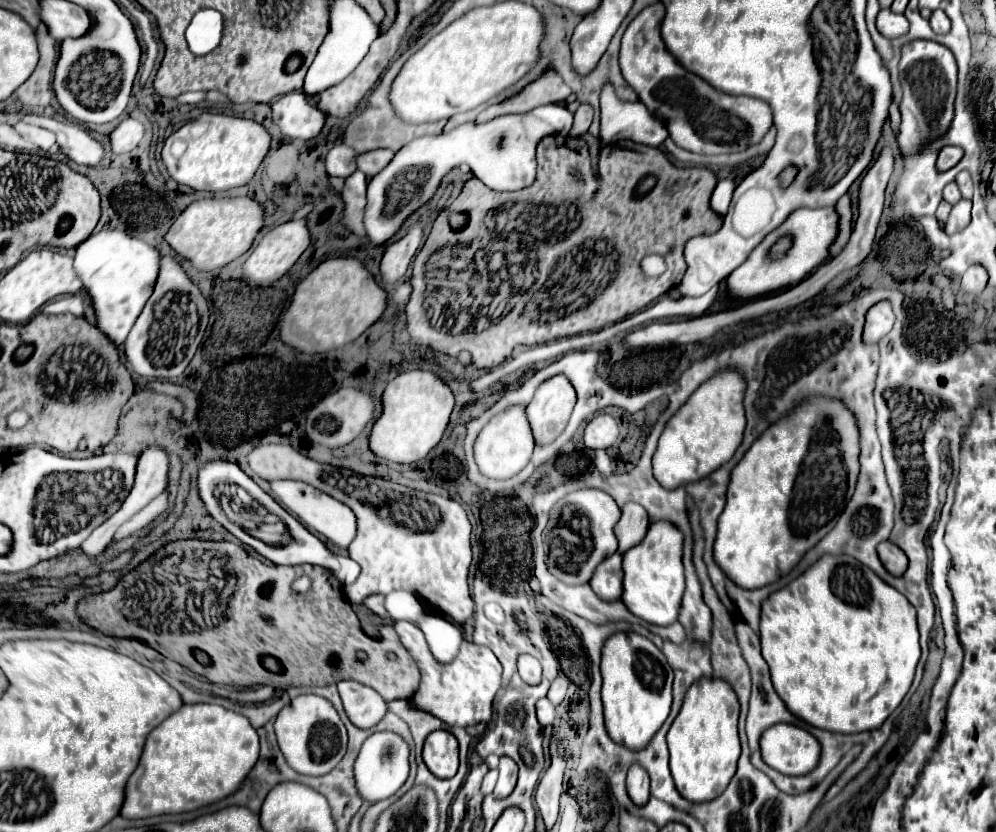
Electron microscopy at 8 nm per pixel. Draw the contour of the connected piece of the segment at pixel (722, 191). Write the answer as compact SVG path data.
M719 180L710 199L712 210L721 216L725 216L728 212L733 190L735 188L736 182L734 180Z

